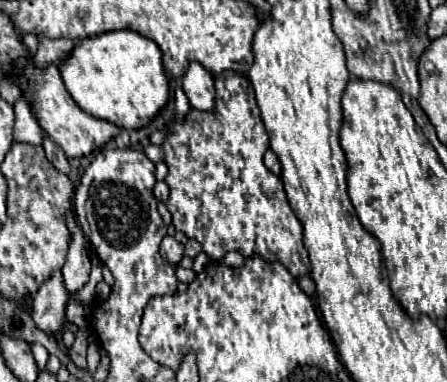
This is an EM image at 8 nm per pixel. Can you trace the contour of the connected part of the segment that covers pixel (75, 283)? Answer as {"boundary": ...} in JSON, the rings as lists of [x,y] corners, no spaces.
{"boundary":[[[68,211],[64,215],[64,219],[66,219],[66,227],[68,227],[70,235],[72,235],[72,241],[70,241],[70,249],[68,249],[66,263],[62,267],[62,275],[64,275],[66,291],[72,295],[74,291],[82,289],[84,283],[88,281],[90,259],[86,255],[86,239],[84,239],[84,233],[80,231],[80,227],[76,223],[74,213]]]}

